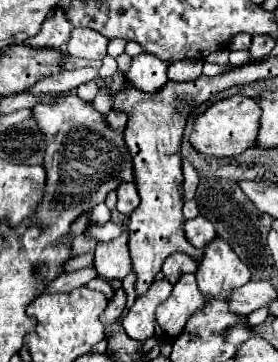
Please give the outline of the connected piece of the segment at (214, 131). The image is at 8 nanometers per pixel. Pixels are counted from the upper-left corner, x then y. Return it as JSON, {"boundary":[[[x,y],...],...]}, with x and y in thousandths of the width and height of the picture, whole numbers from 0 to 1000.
{"boundary":[[[835,262],[820,273],[763,285],[727,318],[705,323],[698,356],[683,367],[683,395],[705,417],[763,434],[820,434],[820,428],[863,428],[892,406],[914,401],[928,373],[928,323],[942,307],[928,301],[928,285],[899,268]]]}

